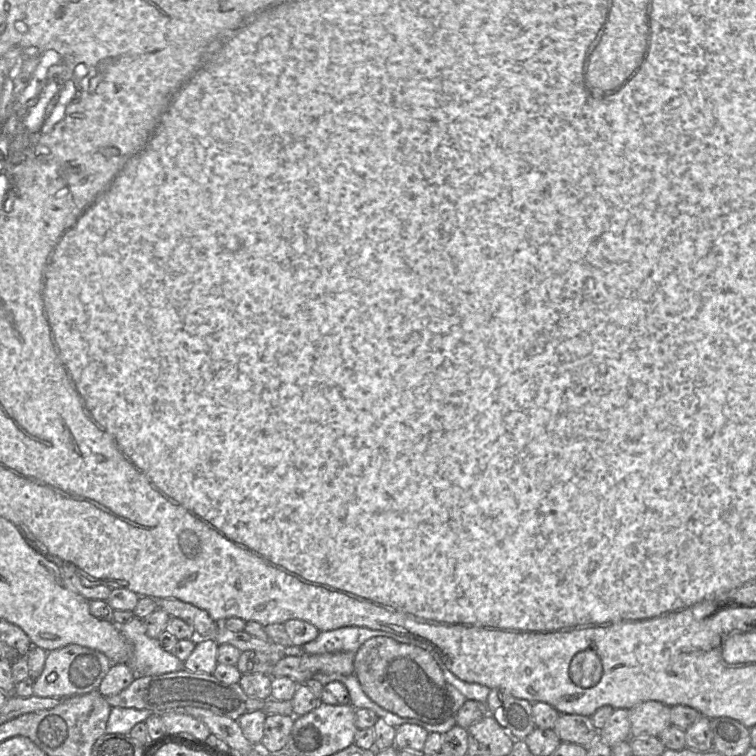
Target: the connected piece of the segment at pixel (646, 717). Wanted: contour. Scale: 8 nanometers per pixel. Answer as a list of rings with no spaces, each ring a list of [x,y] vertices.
[[[646,701],[629,709],[630,738],[657,736],[671,725],[670,707]]]

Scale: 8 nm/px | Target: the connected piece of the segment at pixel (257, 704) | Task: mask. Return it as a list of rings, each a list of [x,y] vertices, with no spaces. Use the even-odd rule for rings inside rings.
[[[186,669],[160,675],[137,676],[127,688],[105,698],[111,707],[151,710],[154,714],[162,714],[176,708],[197,707],[233,720],[246,713],[262,710],[265,703],[261,699],[249,697],[239,683],[226,684],[213,674],[190,672]]]

